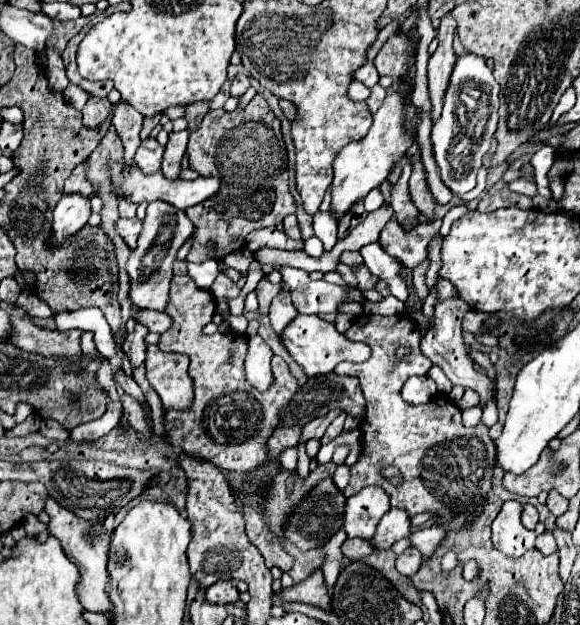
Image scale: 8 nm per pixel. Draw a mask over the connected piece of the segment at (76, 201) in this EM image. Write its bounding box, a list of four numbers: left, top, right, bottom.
[49,195,91,247]

